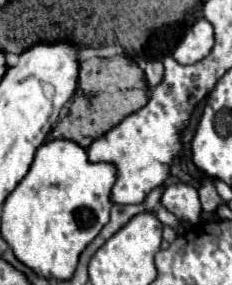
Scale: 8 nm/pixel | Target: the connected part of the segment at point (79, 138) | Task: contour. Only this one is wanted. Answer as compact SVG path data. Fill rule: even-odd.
M109 56L109 58L89 58L79 62L79 80L77 90L73 94L71 106L67 114L59 120L59 124L49 132L47 142L51 140L71 140L79 146L89 146L95 138L109 132L131 112L137 112L147 104L147 84L143 80L141 68L127 60L125 56ZM111 110L111 124L109 124Z

